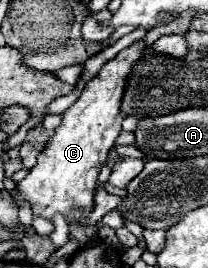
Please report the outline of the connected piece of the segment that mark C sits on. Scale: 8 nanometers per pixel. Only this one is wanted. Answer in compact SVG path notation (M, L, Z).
M135 42L129 48L121 50L99 70L95 78L87 82L79 100L61 114L61 124L55 128L55 134L47 142L45 150L39 154L37 164L17 184L17 196L33 206L35 216L51 220L53 214L59 212L67 218L67 222L71 222L71 208L83 206L83 216L79 224L83 226L87 222L93 208L99 170L105 164L117 136L121 134L121 98L127 76L131 74L131 68L139 62L139 56L143 56L145 50L147 46L143 42Z

